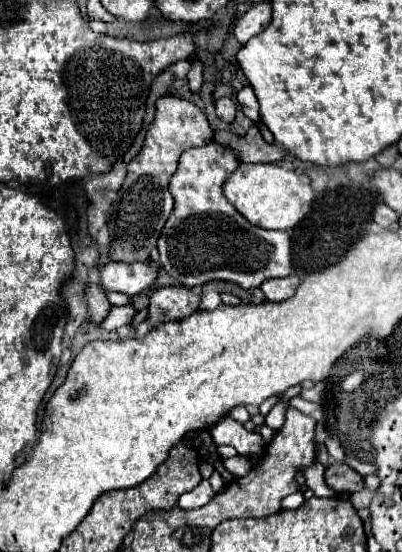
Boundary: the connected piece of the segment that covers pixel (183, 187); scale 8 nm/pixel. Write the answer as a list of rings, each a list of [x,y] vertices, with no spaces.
[[[209,141],[205,147],[193,147],[181,153],[177,173],[169,181],[175,207],[165,223],[157,249],[161,267],[189,289],[215,279],[253,289],[267,279],[291,275],[289,235],[251,225],[223,195],[223,183],[237,167],[239,159],[229,147]]]

